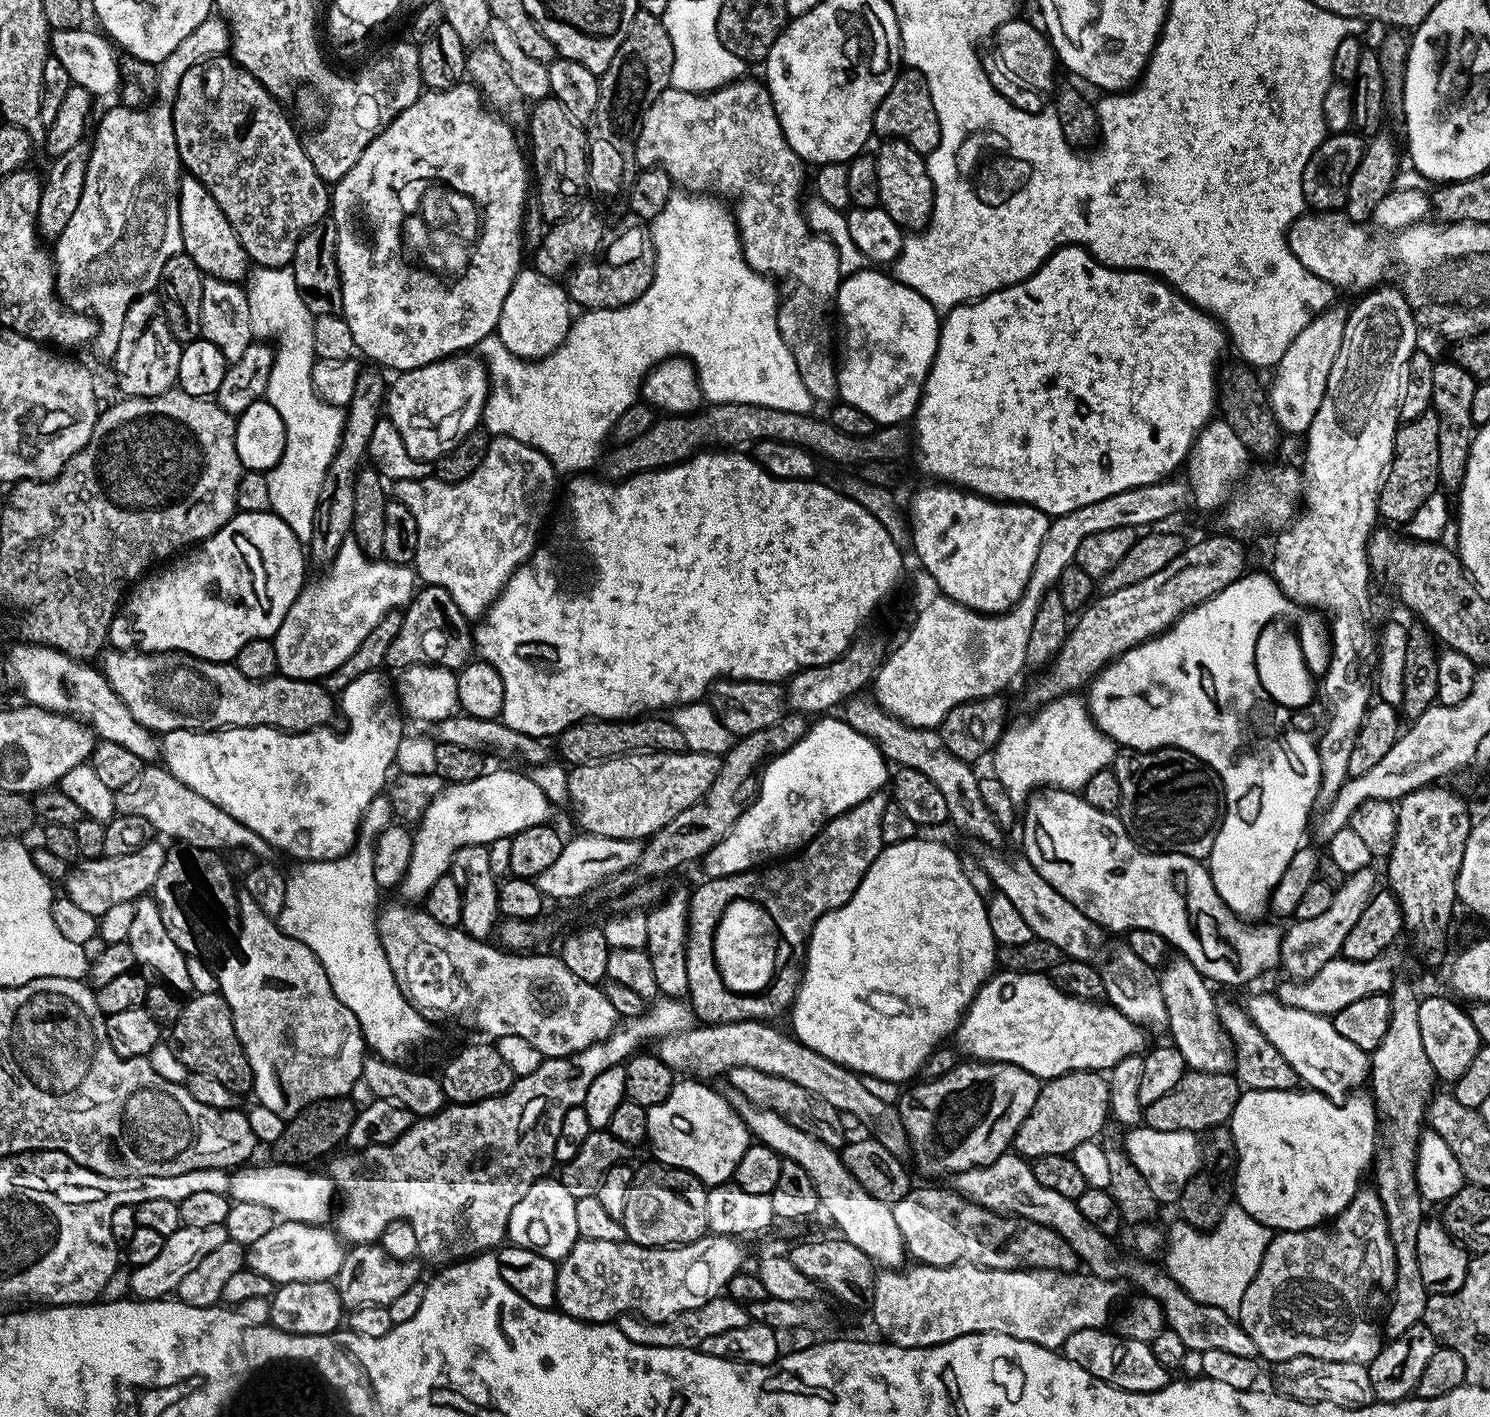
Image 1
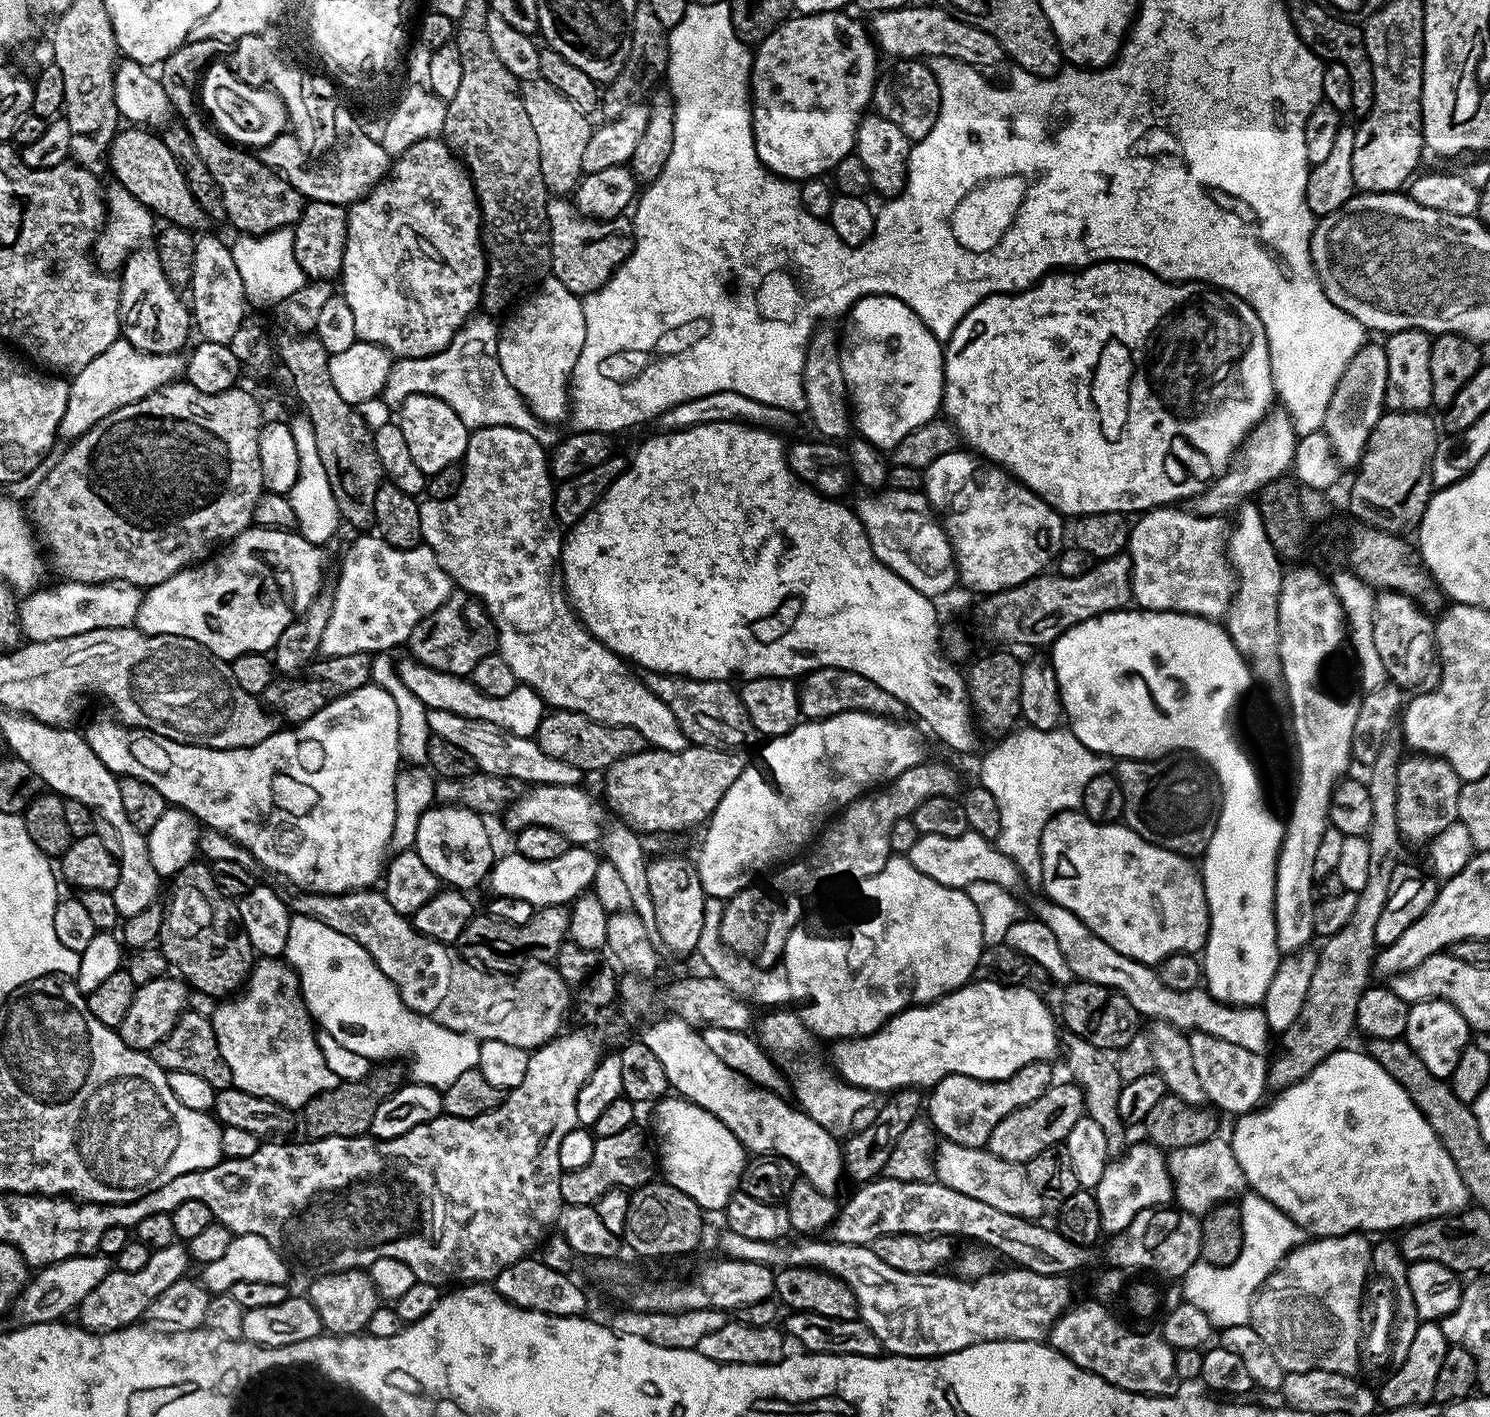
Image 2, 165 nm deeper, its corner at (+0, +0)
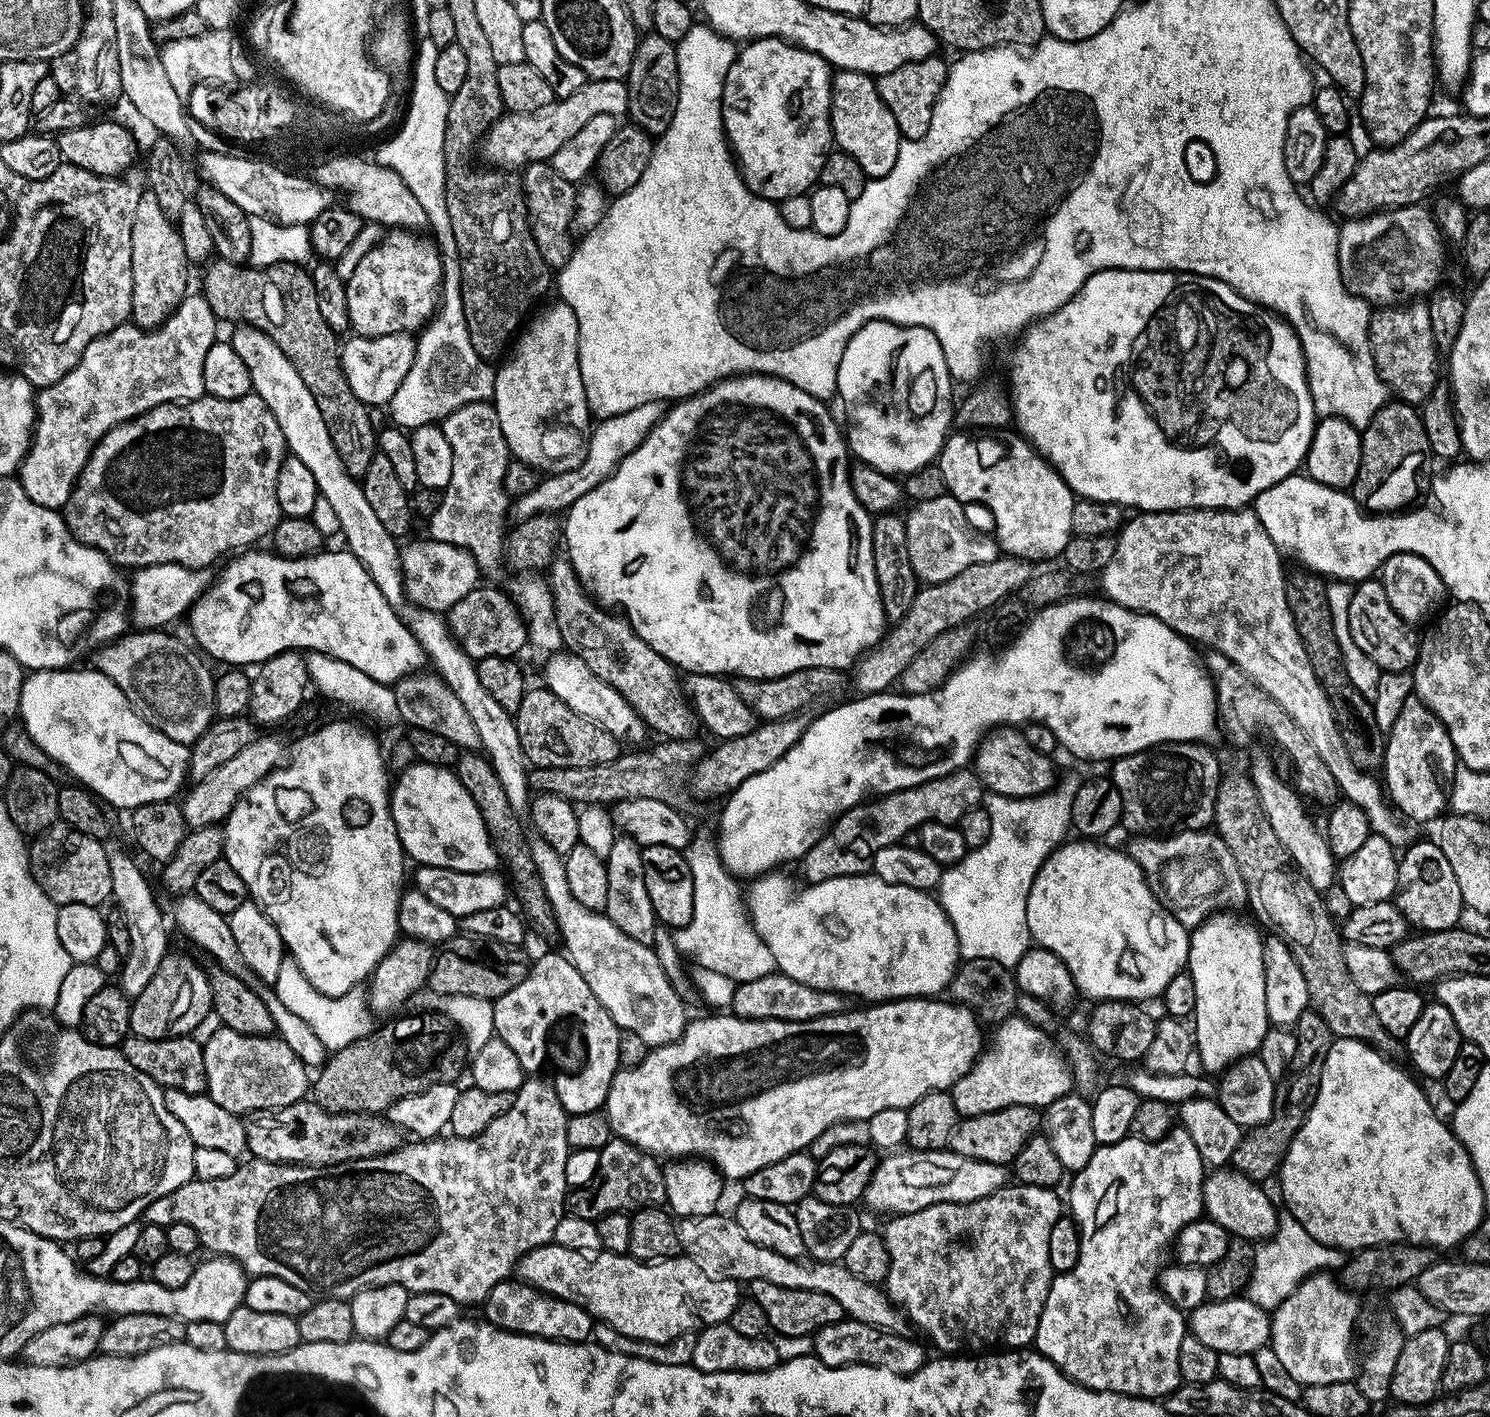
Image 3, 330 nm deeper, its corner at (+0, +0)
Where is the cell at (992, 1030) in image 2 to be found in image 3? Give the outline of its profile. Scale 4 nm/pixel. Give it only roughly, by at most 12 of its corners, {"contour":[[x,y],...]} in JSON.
{"contour":[[944,998],[810,1022],[708,1014],[603,1111],[725,1181],[951,1089]]}

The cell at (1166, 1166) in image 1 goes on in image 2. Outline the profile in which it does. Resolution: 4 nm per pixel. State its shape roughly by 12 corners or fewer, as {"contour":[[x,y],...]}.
{"contour":[[1227,1139],[1167,1153],[1174,1200],[1203,1217],[1245,1191]]}

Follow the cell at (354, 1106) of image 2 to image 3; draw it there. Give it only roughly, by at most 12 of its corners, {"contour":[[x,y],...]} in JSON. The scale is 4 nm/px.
{"contour":[[440,1012],[389,1019],[313,1079],[330,1113],[384,1114],[456,1084],[463,1032]]}

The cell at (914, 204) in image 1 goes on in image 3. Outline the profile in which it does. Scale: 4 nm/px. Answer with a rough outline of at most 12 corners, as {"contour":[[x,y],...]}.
{"contour":[[832,77],[832,139],[865,177],[890,174],[902,137],[876,80]]}

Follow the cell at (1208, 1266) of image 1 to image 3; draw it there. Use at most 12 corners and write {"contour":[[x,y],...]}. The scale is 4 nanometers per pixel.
{"contour":[[1287,1210],[1256,1248],[1246,1299],[1274,1310],[1307,1276],[1343,1269]]}

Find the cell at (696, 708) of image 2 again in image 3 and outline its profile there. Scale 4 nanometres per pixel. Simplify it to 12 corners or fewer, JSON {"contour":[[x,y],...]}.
{"contour":[[568,559],[546,579],[563,647],[660,738],[698,729],[676,665],[593,599]]}

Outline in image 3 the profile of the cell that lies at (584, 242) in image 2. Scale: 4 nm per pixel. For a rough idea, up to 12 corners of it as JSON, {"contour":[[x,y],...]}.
{"contour":[[548,162],[522,183],[530,230],[549,269],[571,258],[577,185]]}

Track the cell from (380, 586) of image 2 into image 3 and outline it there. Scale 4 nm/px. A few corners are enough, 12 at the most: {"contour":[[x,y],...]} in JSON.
{"contour":[[431,538],[401,547],[407,595],[444,614],[481,583],[466,550]]}

